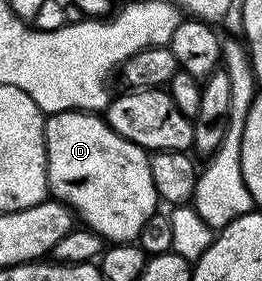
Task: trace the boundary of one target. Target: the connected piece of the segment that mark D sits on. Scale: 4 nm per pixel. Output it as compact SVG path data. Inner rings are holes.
M65 110L59 114L49 115L45 119L45 135L49 193L57 201L69 206L81 221L83 218L86 221L83 222L85 229L94 230L107 243L138 240L146 221L153 216L154 209L160 206L156 184L152 184L150 154L127 138L121 138L108 125L105 117L84 110Z

